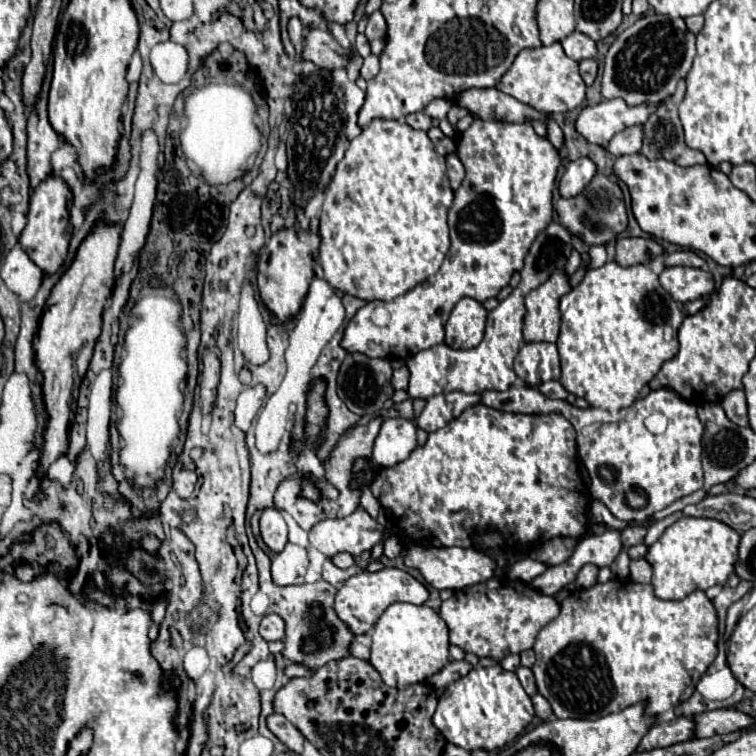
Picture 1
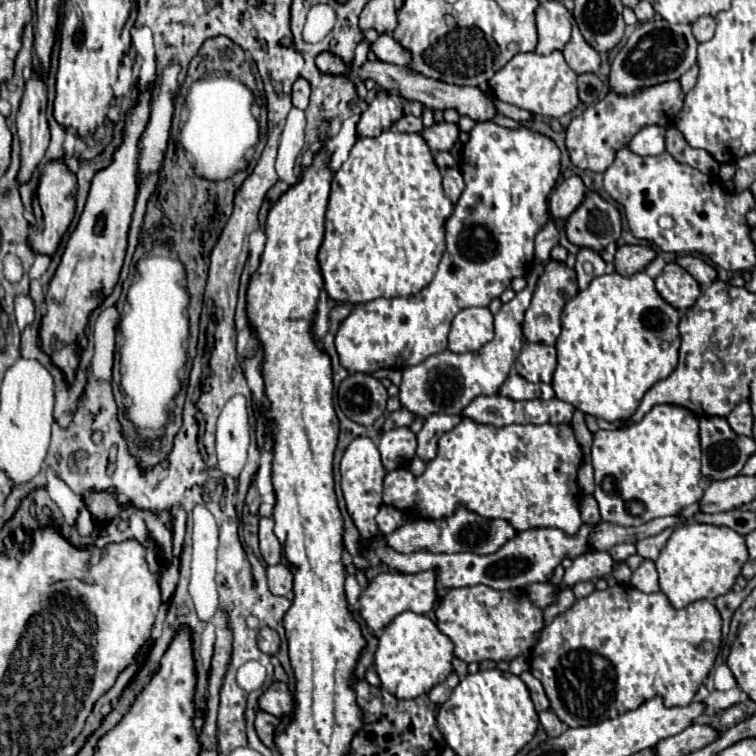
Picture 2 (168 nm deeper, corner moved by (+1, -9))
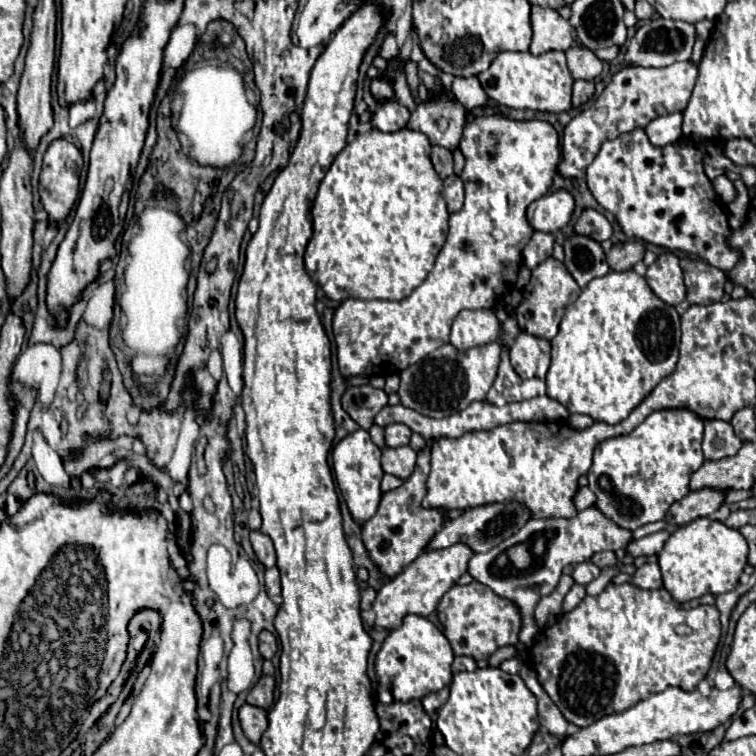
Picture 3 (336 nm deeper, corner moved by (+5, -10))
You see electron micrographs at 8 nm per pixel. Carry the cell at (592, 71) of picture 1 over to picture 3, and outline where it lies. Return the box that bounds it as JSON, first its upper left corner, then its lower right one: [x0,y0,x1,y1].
[572,80,594,108]

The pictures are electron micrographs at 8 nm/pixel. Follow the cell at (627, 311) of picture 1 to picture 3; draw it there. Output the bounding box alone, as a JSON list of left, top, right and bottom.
[546,270,680,424]

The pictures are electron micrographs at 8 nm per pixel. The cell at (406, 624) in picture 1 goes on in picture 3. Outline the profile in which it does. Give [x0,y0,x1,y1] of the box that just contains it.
[376,614,454,702]

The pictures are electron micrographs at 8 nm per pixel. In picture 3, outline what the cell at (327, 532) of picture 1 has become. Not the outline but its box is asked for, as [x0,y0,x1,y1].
[424,504,530,552]

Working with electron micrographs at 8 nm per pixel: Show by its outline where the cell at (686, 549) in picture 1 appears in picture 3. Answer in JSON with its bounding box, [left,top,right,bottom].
[658,518,748,604]

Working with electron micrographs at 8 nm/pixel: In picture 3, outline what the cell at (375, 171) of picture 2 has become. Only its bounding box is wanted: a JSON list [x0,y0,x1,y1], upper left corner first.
[304,128,450,302]

